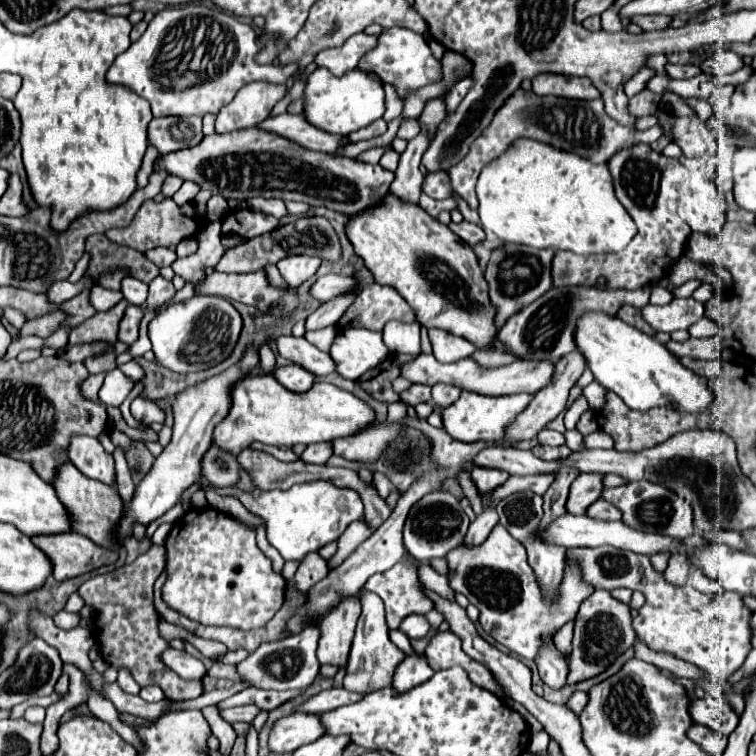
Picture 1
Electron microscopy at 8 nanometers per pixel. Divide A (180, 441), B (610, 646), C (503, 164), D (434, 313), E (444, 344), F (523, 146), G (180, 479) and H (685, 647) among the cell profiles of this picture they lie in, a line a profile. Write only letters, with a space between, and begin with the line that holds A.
A G
B
C F
D
E
H

